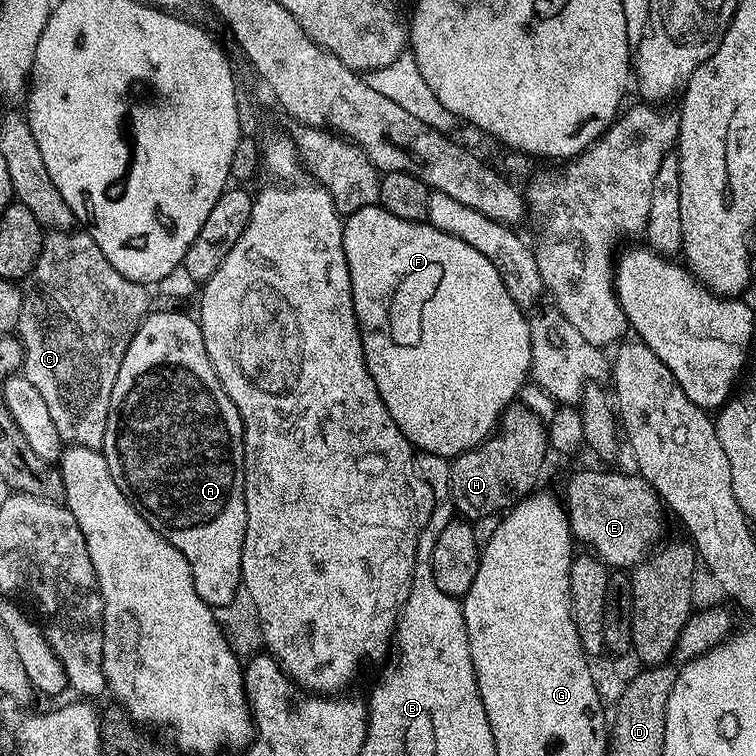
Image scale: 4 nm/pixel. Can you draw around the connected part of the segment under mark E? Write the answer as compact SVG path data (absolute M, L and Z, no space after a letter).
M576 472L564 484L562 503L568 513L573 541L589 544L591 555L609 569L631 569L649 555L661 539L665 509L659 494L639 474Z

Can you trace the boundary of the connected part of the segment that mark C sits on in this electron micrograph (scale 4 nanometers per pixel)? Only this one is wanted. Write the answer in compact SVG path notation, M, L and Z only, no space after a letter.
M52 230L43 237L36 264L22 284L22 314L18 314L16 332L23 345L22 374L38 386L38 394L42 394L50 409L50 418L54 418L54 426L58 426L61 441L68 446L78 444L100 450L104 447L110 390L114 390L118 366L122 366L122 358L126 358L126 350L138 326L150 311L149 289L118 274L118 270L106 262L106 254L98 250L98 242L94 242L87 231L76 231Z

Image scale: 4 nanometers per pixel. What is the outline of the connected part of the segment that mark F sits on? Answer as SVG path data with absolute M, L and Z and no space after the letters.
M379 203L362 206L362 210L347 213L344 220L342 246L346 254L346 266L350 270L350 290L354 298L354 314L360 327L360 341L364 351L364 361L370 370L370 378L374 378L374 386L378 386L378 394L382 402L386 402L386 410L390 410L390 418L402 430L409 444L420 452L438 454L445 458L455 458L462 453L484 443L500 423L500 413L508 409L509 404L524 388L524 379L529 379L532 363L530 362L530 326L525 309L519 308L510 298L510 290L502 282L502 274L486 258L486 254L478 254L474 246L462 242L462 238L446 234L432 224L419 220L398 218L398 214L390 214L390 210L381 208Z

